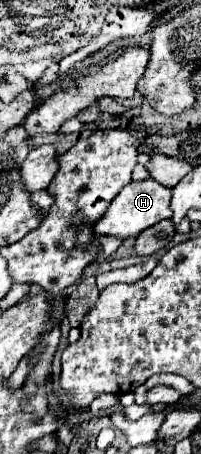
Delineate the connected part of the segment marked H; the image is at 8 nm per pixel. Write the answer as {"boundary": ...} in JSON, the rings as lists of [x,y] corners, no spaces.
{"boundary":[[[148,178],[142,182],[130,182],[128,186],[124,186],[118,196],[110,202],[110,206],[106,208],[106,212],[94,222],[92,232],[96,238],[102,236],[114,236],[120,240],[126,240],[130,236],[138,236],[142,230],[158,224],[164,218],[172,216],[172,208],[170,208],[170,198],[172,198],[172,190],[158,184],[156,180]]]}

